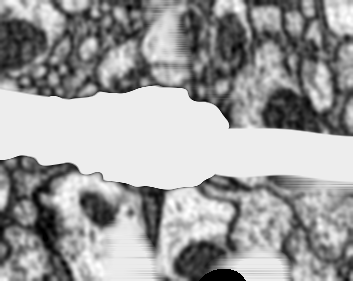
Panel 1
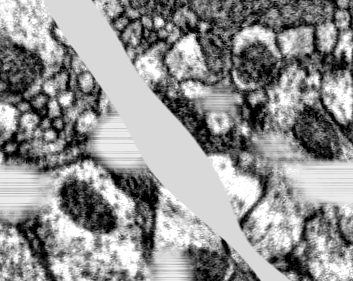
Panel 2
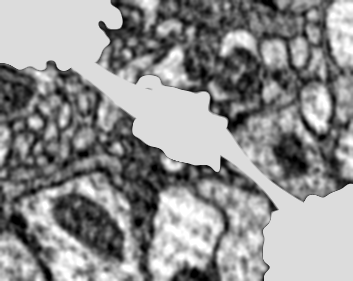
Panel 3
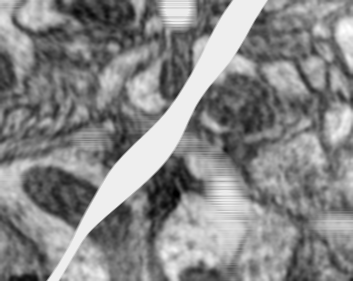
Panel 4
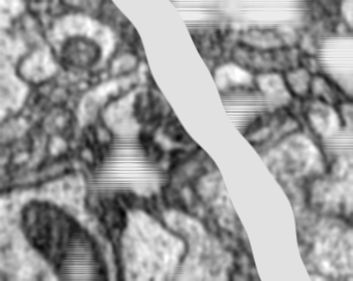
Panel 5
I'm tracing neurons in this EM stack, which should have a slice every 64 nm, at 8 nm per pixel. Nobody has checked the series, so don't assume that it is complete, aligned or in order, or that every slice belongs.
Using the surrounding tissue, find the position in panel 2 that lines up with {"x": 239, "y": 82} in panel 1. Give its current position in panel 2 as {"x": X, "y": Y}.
{"x": 267, "y": 93}

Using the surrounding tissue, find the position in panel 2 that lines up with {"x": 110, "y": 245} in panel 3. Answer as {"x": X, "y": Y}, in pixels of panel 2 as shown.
{"x": 109, "y": 230}

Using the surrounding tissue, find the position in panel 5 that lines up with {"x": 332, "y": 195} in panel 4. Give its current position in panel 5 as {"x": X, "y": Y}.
{"x": 331, "y": 198}

